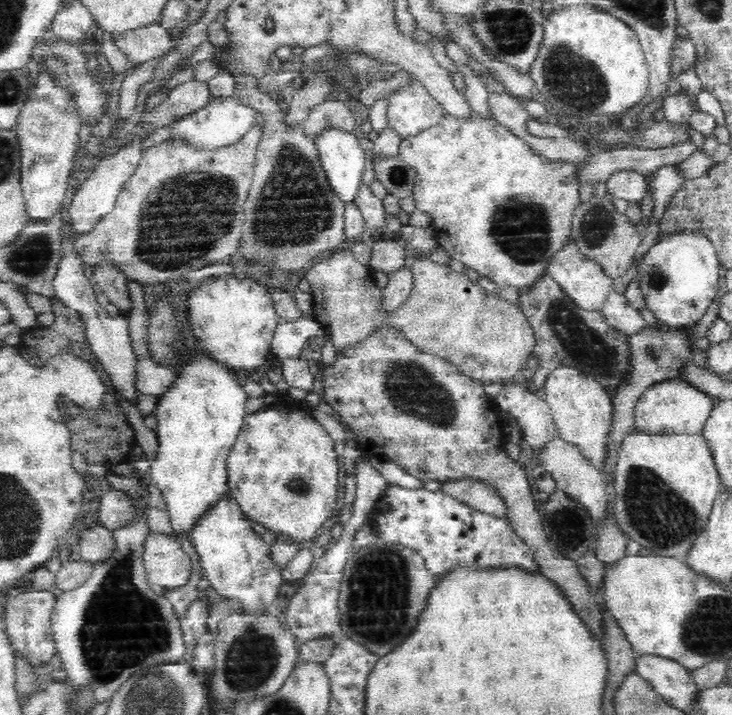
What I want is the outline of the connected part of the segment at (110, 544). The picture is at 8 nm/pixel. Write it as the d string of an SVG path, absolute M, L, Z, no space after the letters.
M100 523L90 525L74 539L78 541L78 551L81 558L94 564L111 559L117 551L115 532Z

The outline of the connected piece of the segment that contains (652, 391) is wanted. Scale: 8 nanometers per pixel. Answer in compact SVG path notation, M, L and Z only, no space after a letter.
M685 378L660 380L640 396L635 405L635 423L642 433L678 434L701 432L713 403L711 396Z

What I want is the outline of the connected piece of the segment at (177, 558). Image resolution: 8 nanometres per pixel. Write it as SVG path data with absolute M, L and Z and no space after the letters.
M152 531L146 539L143 552L146 580L151 584L158 584L166 591L173 591L185 587L193 575L194 562L191 556L179 545L174 537Z

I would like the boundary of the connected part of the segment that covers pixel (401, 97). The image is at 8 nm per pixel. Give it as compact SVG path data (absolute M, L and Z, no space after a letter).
M413 75L411 78L408 84L385 94L384 116L403 138L436 125L443 118L442 105L429 93L422 81L416 80Z

